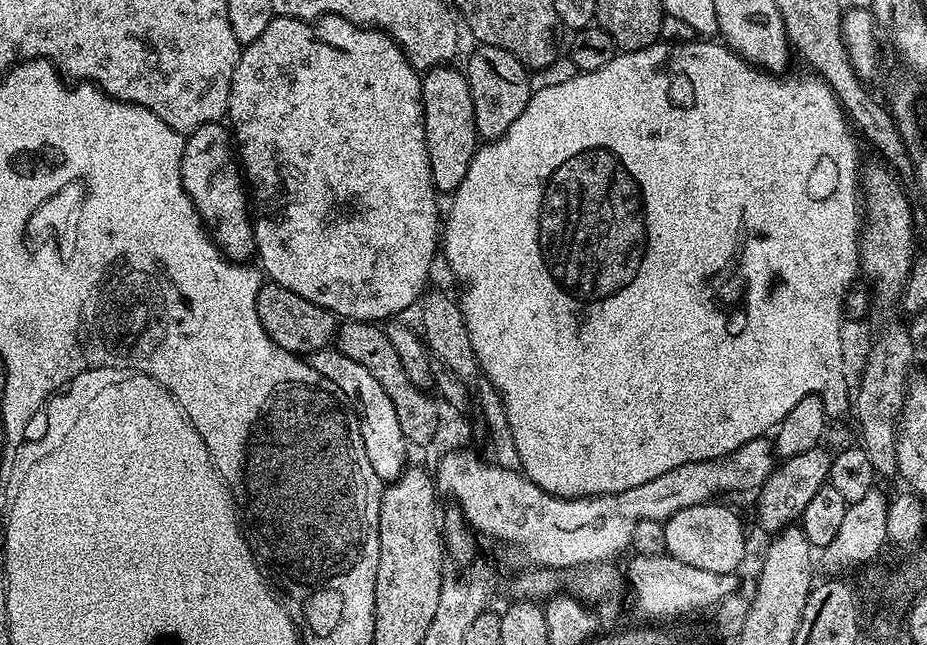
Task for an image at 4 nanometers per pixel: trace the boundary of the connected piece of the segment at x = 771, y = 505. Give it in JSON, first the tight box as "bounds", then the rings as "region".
{"bounds":[756,444,832,534],"region":[[[819,444],[777,463],[771,476],[768,476],[764,485],[759,488],[757,496],[760,497],[756,500],[756,520],[768,534],[781,532],[799,521],[807,503],[814,498],[821,486],[827,483],[832,457],[830,451]]]}

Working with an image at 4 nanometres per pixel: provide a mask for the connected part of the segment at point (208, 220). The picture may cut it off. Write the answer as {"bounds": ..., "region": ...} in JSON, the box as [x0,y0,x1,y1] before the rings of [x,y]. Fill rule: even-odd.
{"bounds":[180,123,256,261],"region":[[[223,123],[203,124],[185,139],[180,181],[221,252],[230,260],[247,261],[256,250],[256,230],[250,215],[250,196],[242,183],[242,168],[234,155],[234,140]]]}

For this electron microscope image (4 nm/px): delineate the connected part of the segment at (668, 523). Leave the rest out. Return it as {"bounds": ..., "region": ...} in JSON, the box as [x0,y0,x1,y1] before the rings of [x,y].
{"bounds":[663,502,744,574],"region":[[[721,502],[686,506],[663,521],[664,552],[694,566],[694,570],[714,570],[714,574],[735,573],[744,560],[744,524],[732,508]]]}

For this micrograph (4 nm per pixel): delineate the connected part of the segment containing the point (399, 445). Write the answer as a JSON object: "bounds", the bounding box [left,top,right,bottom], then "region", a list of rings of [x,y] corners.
{"bounds":[306,346,410,482],"region":[[[334,346],[309,352],[306,359],[310,366],[314,366],[314,370],[330,378],[330,382],[334,382],[334,386],[338,386],[338,390],[342,390],[342,394],[346,394],[346,398],[354,405],[360,417],[362,446],[366,446],[366,458],[370,458],[370,466],[374,466],[374,474],[378,474],[381,482],[397,480],[404,469],[409,467],[410,445],[402,434],[398,414],[394,411],[394,402],[390,402],[390,394],[382,390],[382,385],[374,379],[374,374],[370,374],[370,370],[366,370],[366,366],[362,366],[362,362],[354,362],[354,358],[346,358],[346,354],[342,354]]]}

